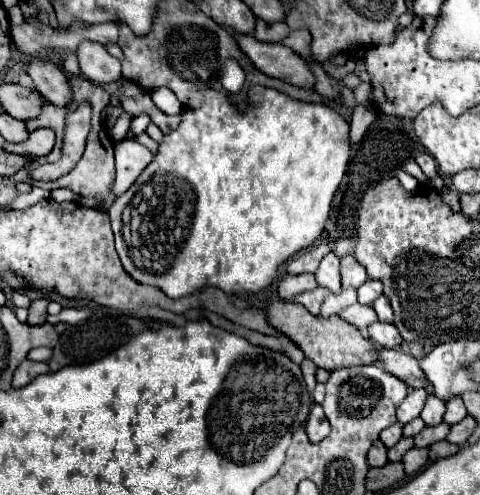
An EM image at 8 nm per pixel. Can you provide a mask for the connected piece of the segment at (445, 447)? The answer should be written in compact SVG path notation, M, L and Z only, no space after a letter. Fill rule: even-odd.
M437 441L433 447L429 447L429 457L431 461L437 461L439 457L449 457L459 451L459 445L453 445L449 441Z

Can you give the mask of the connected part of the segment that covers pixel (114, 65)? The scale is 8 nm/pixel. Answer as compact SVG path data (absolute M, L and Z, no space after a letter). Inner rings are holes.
M81 41L77 47L77 59L83 77L95 83L109 83L121 77L121 61L107 53L101 43L95 41Z

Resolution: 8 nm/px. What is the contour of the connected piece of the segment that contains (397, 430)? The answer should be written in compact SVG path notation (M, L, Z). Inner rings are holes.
M397 421L391 427L383 429L381 435L379 435L379 439L385 443L385 447L393 447L401 439L401 435L403 435L403 425Z

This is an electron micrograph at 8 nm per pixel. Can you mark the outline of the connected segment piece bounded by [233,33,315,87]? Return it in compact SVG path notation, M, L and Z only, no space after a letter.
M233 33L233 39L239 43L241 51L253 61L253 65L265 75L289 81L299 87L313 87L313 73L293 49L281 43L257 41L253 35Z

